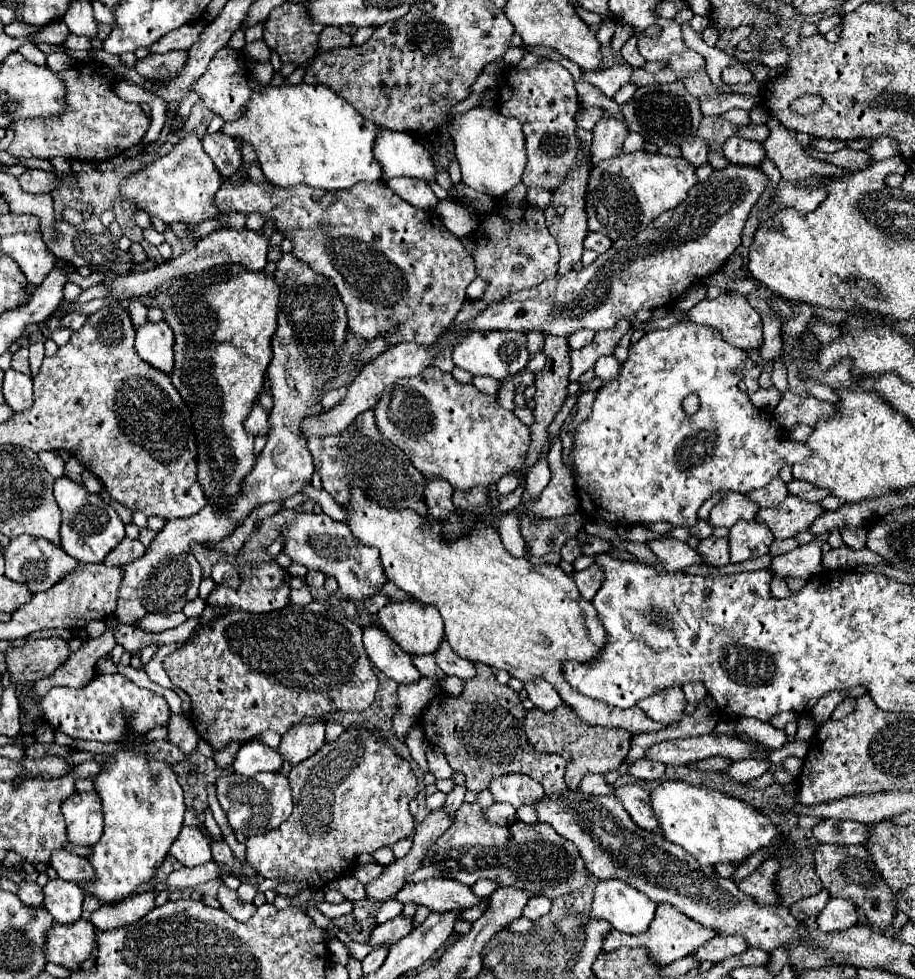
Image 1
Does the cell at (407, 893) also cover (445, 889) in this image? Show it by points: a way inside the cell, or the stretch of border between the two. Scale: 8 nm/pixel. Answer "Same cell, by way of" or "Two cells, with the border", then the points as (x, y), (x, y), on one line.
Same cell, by way of (422, 893)

